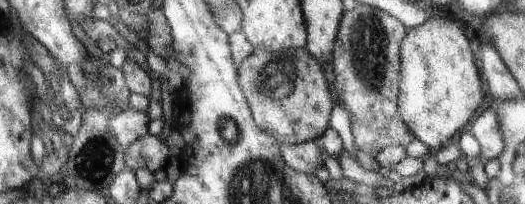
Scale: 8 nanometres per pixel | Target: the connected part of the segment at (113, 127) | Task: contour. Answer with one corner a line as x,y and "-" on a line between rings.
128,108
108,119
108,131
115,142
126,149
132,142
148,133
150,119
145,111

